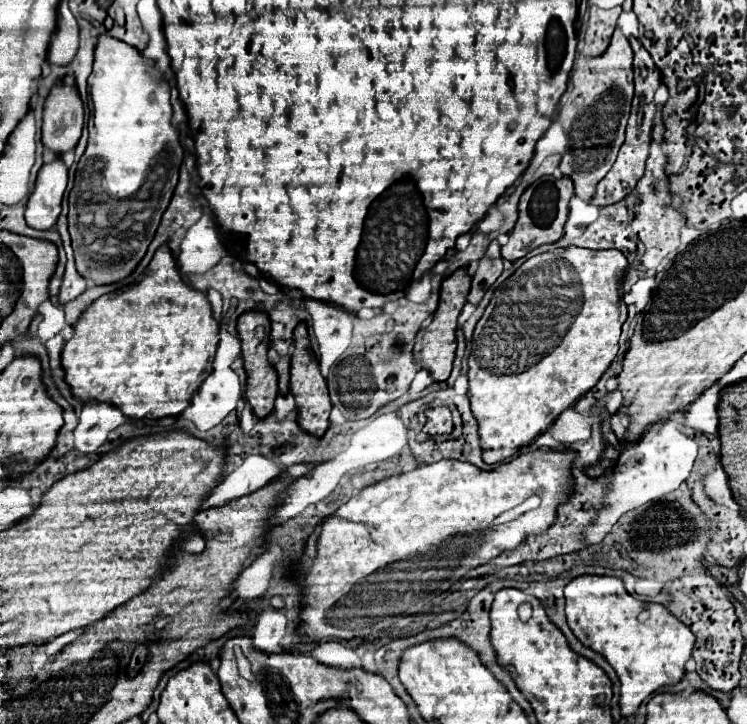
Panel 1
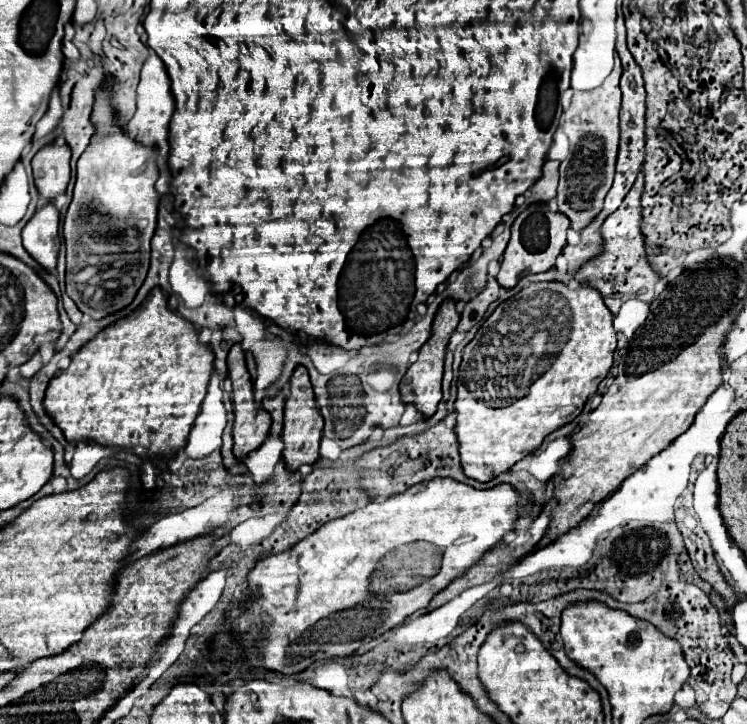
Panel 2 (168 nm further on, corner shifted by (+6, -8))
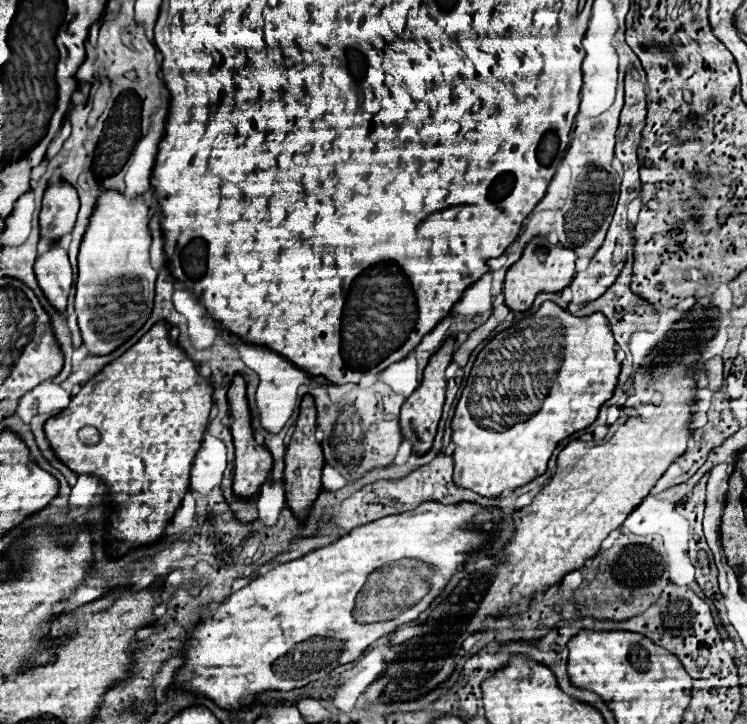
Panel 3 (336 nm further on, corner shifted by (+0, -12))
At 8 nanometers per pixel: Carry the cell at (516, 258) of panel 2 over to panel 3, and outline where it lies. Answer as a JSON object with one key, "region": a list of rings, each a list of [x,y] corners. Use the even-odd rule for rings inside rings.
{"region":[[[533,238],[521,260],[515,262],[505,276],[505,288],[503,288],[503,296],[505,296],[505,306],[513,312],[527,312],[537,294],[541,292],[563,292],[563,288],[567,288],[571,284],[575,276],[575,254],[569,248],[563,248],[559,244],[551,244],[547,238]]]}

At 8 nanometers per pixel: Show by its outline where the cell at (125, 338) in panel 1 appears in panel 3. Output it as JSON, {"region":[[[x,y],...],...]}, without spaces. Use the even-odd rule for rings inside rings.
{"region":[[[159,322],[131,350],[127,350],[121,358],[105,366],[103,372],[89,380],[81,392],[71,398],[69,408],[47,420],[45,434],[55,456],[79,476],[97,476],[107,486],[107,504],[117,506],[117,512],[109,516],[109,554],[119,558],[133,548],[149,546],[163,538],[165,526],[173,518],[189,488],[191,464],[201,446],[207,418],[213,406],[211,394],[211,382],[199,382],[195,364],[179,346],[171,344],[165,322]],[[85,426],[93,426],[99,432],[101,438],[97,444],[83,444],[79,440],[79,430]]]}

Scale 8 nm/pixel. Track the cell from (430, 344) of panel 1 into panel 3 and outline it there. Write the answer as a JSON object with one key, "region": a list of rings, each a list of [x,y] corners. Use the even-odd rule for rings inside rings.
{"region":[[[447,338],[443,342],[443,346],[429,358],[429,364],[423,372],[423,382],[405,400],[405,404],[401,408],[401,420],[399,420],[401,434],[403,434],[403,440],[411,442],[413,454],[423,456],[431,450],[431,444],[433,444],[433,438],[435,438],[435,432],[437,432],[437,424],[441,420],[441,408],[443,408],[443,402],[445,402],[445,380],[443,380],[445,378],[445,368],[451,364],[453,350],[455,350],[455,340]]]}

